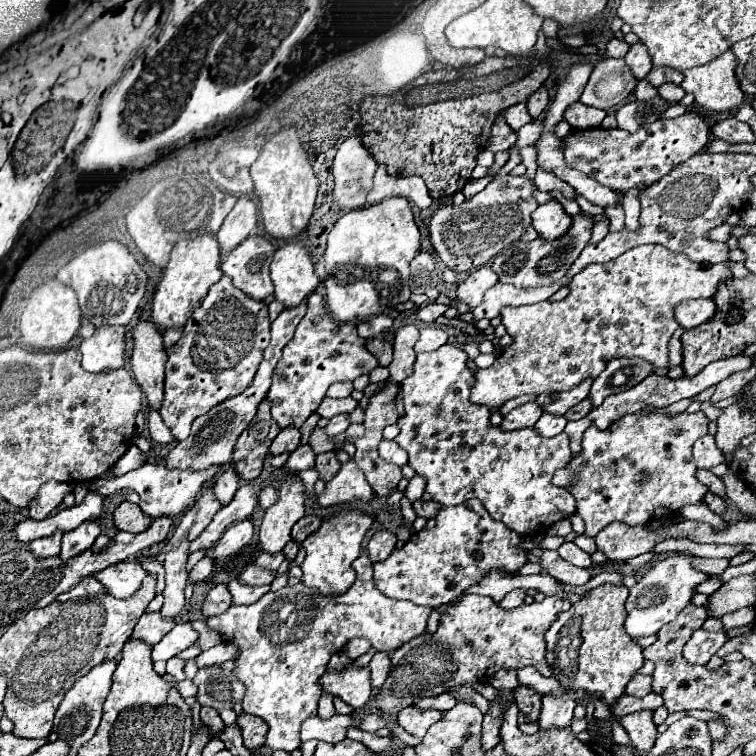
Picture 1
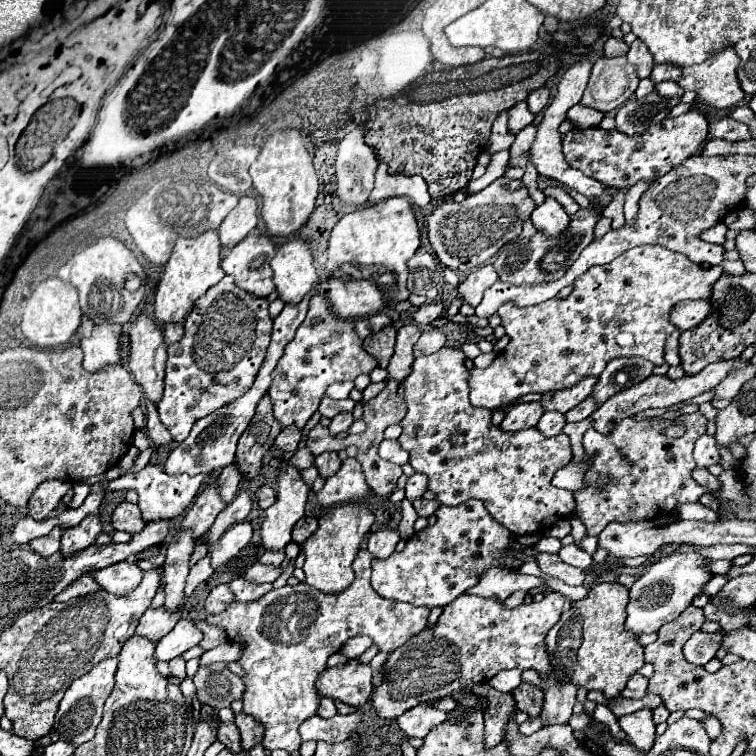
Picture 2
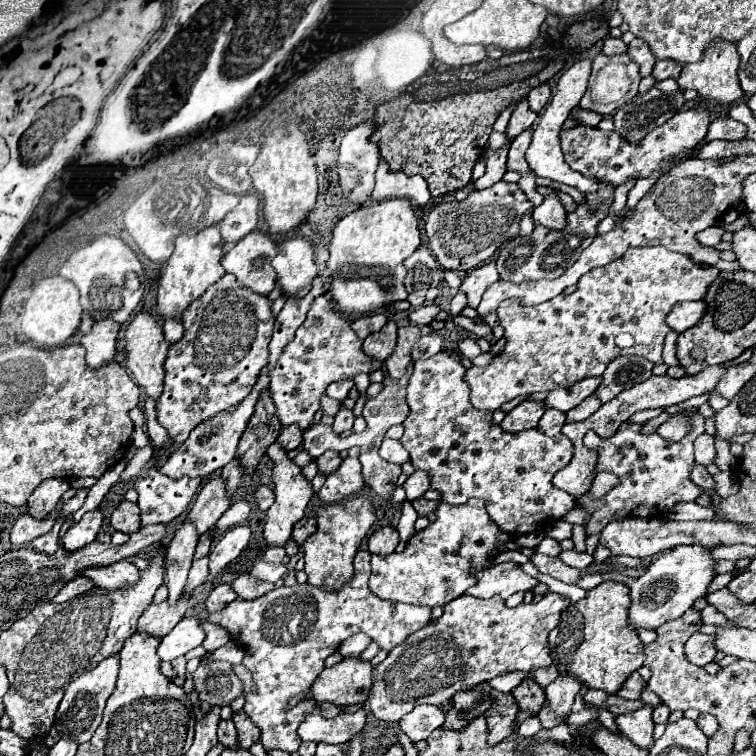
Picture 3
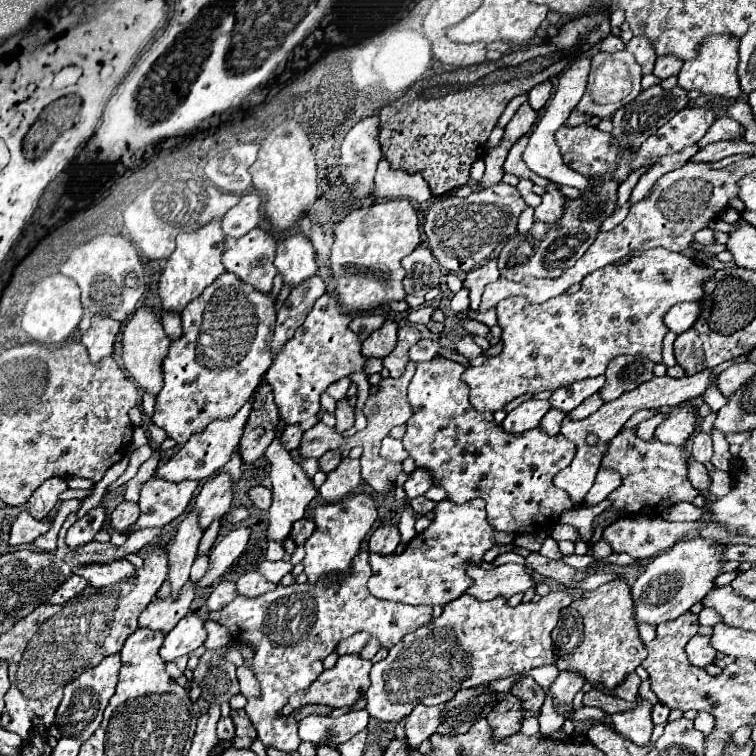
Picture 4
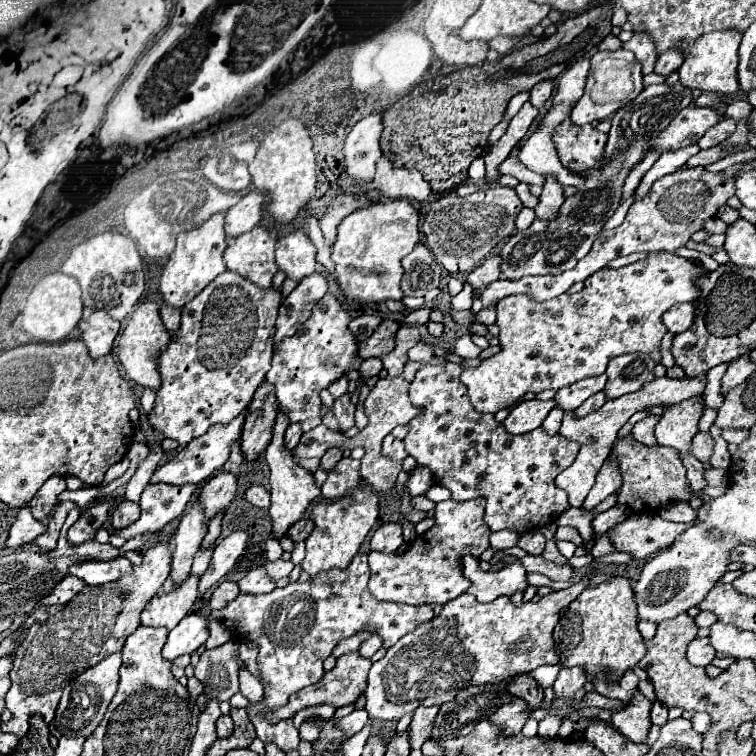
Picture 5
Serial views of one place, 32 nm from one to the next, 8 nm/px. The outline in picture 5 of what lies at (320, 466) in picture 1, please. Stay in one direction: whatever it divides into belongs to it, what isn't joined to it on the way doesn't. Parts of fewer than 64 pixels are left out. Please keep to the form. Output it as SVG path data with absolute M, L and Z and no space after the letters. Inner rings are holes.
M330 448L330 450L320 458L320 466L322 466L326 472L330 472L330 470L340 462L340 458L342 458L342 450Z

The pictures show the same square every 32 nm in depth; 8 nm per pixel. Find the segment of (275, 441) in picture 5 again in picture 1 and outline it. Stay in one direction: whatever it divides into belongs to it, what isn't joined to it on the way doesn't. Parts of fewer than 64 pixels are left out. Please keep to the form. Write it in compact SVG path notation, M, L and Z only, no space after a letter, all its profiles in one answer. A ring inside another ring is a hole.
M288 476L280 484L280 498L274 506L270 506L260 524L260 548L262 552L276 554L280 552L292 538L292 526L304 516L304 486L298 476Z

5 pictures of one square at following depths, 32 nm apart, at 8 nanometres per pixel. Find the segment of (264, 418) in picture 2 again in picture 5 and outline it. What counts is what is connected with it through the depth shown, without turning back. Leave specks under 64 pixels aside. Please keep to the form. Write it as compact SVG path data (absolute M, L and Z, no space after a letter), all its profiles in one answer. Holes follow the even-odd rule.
M264 382L256 390L252 404L248 406L246 424L242 428L240 448L246 460L256 460L262 456L262 452L272 440L272 422L276 422L276 416L278 416L278 404L274 388L272 384Z

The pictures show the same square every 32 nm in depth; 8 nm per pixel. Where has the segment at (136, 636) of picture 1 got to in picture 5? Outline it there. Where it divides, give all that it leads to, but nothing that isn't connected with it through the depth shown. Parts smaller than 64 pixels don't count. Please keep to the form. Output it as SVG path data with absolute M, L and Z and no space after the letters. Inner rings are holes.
M190 576L176 592L170 592L170 594L164 594L164 596L154 596L142 616L140 616L140 622L144 626L152 626L152 628L168 628L172 630L174 626L178 626L178 622L190 612L194 600L198 598L198 578Z

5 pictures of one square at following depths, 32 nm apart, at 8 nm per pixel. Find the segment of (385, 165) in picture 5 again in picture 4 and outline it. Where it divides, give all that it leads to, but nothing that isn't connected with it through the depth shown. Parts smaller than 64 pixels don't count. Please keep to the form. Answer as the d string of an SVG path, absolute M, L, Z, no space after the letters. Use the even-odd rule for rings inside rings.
M382 158L376 170L376 188L374 198L386 200L386 198L408 198L418 204L424 204L430 200L430 190L426 180L420 174L408 174L404 170L392 170L390 164Z

